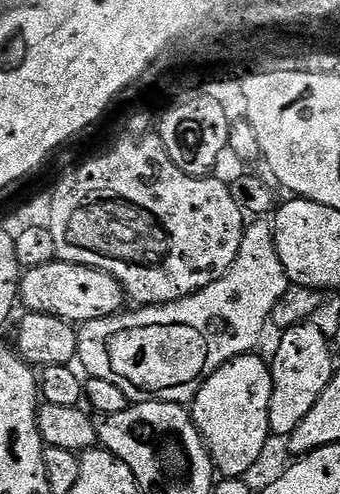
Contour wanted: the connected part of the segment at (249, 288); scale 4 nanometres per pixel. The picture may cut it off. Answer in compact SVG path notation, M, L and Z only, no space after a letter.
M265 219L250 220L245 226L243 243L239 247L239 255L235 259L235 263L231 263L229 270L215 283L203 287L198 293L193 293L189 297L184 297L178 301L172 301L166 305L159 305L156 307L137 307L132 310L134 313L122 311L118 313L116 317L104 317L103 319L84 322L84 324L77 329L77 355L80 368L84 370L89 377L94 377L95 379L107 379L107 383L115 383L115 387L119 387L119 391L123 391L123 395L127 395L130 402L133 403L139 401L192 402L193 398L197 396L197 392L203 387L205 380L208 379L216 369L223 367L223 363L227 363L236 357L242 357L244 353L252 353L258 348L256 346L257 340L260 339L261 332L264 331L265 325L267 329L267 326L270 324L275 303L279 299L283 299L283 291L287 291L290 284L289 277L283 271L283 263L275 251L275 235L273 234L272 224Z

